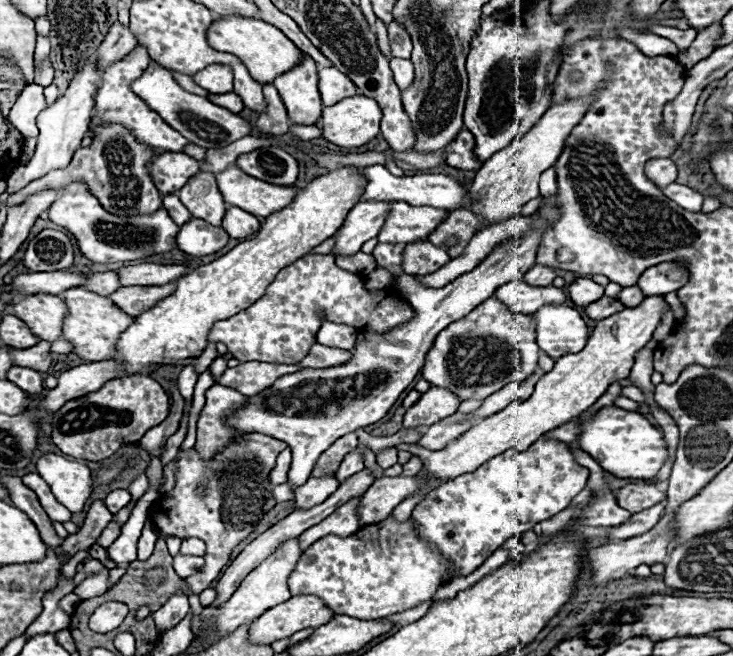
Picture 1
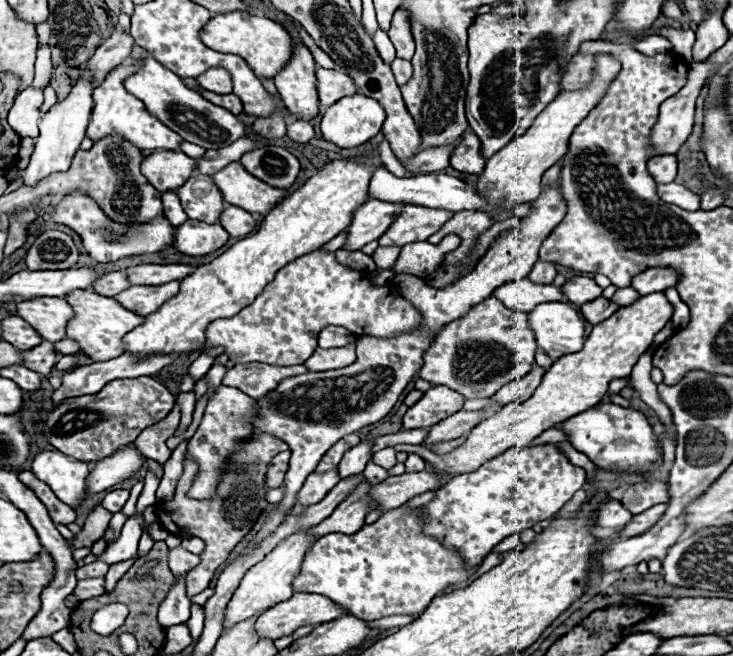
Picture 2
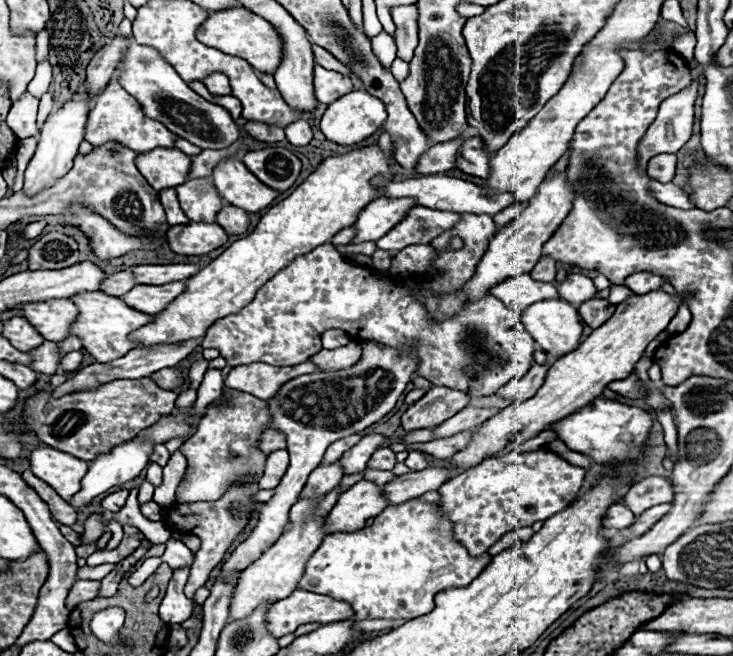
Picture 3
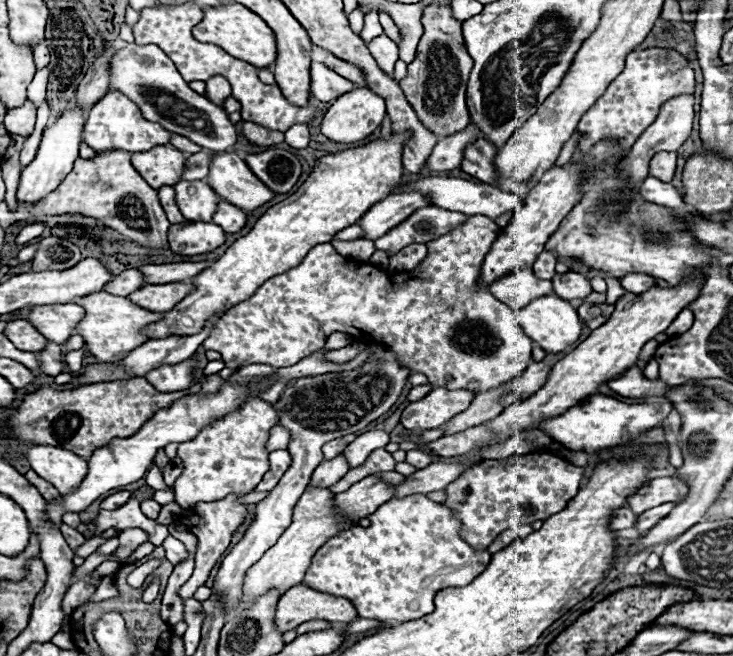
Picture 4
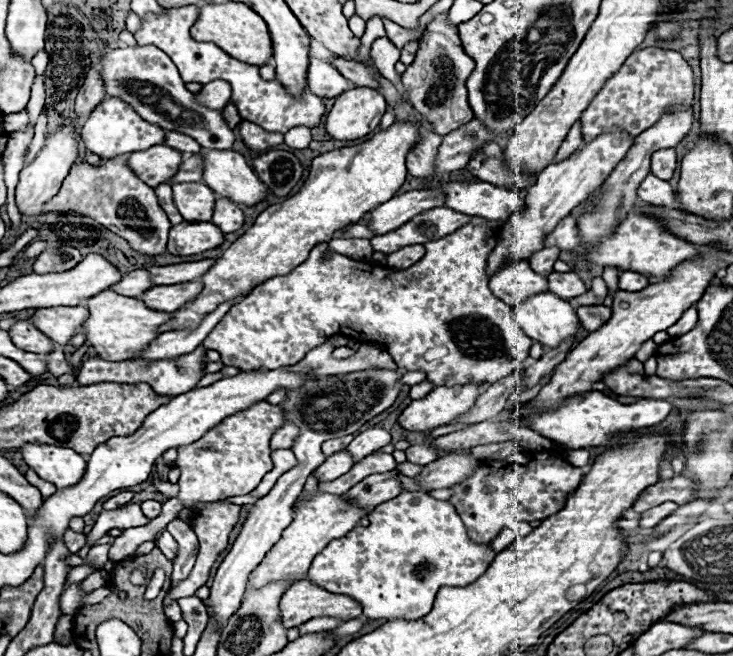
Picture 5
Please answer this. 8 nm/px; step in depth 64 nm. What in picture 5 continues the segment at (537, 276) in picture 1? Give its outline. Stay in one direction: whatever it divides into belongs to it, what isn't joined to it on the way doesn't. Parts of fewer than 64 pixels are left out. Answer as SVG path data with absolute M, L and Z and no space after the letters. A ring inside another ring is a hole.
M542 248L540 252L534 252L530 256L530 266L534 272L540 272L542 276L550 276L552 274L552 266L558 260L560 250L558 248Z

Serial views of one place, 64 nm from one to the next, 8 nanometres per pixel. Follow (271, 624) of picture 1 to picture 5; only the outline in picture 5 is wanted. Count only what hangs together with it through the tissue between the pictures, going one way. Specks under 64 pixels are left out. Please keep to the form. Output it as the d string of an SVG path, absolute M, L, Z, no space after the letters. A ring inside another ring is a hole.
M300 580L292 584L280 600L280 620L284 620L286 628L296 628L304 624L304 620L312 620L316 616L352 620L360 614L362 608L356 600L342 594L326 592L310 580Z

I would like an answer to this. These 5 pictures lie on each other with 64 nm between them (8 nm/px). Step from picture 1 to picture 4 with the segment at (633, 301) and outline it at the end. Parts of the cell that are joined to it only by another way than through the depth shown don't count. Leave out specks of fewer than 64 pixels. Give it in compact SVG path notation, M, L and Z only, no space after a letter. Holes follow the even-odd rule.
M606 276L606 282L608 282L608 298L606 298L606 302L616 304L616 298L620 298L624 294L624 288L620 286L620 282L616 278Z

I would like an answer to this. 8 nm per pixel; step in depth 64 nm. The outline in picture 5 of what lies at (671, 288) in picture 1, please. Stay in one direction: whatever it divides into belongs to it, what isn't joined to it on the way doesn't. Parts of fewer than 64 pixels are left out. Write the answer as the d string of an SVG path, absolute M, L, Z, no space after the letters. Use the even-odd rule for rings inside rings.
M622 272L618 286L620 290L626 290L626 292L640 292L648 286L648 278L638 272Z

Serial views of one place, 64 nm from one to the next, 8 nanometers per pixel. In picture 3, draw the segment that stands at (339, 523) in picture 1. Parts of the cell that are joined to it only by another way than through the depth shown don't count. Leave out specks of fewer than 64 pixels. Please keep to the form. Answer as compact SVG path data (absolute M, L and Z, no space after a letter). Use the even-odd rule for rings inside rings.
M360 480L340 494L336 506L328 514L328 520L324 522L324 532L356 532L356 528L364 528L366 520L380 514L386 506L388 504L380 488L368 480Z

